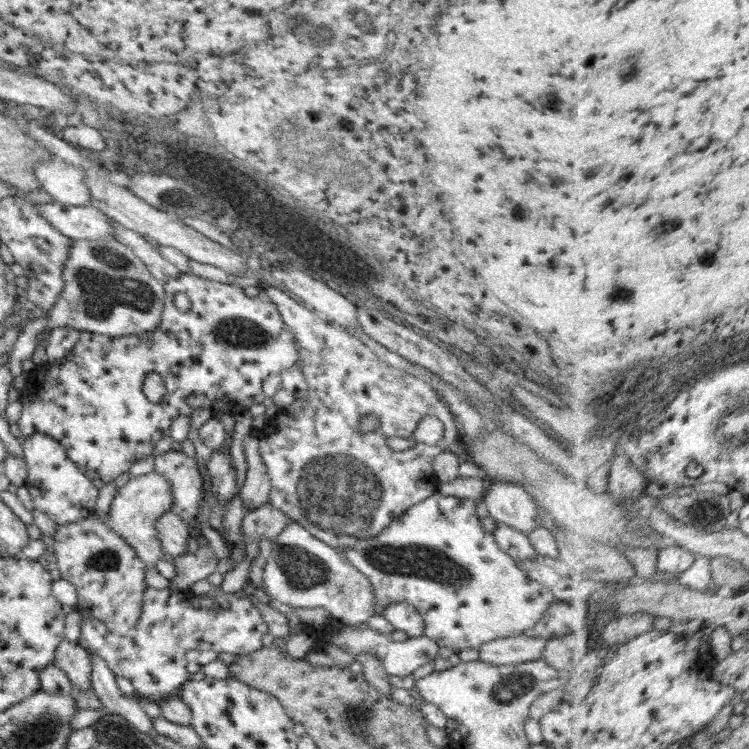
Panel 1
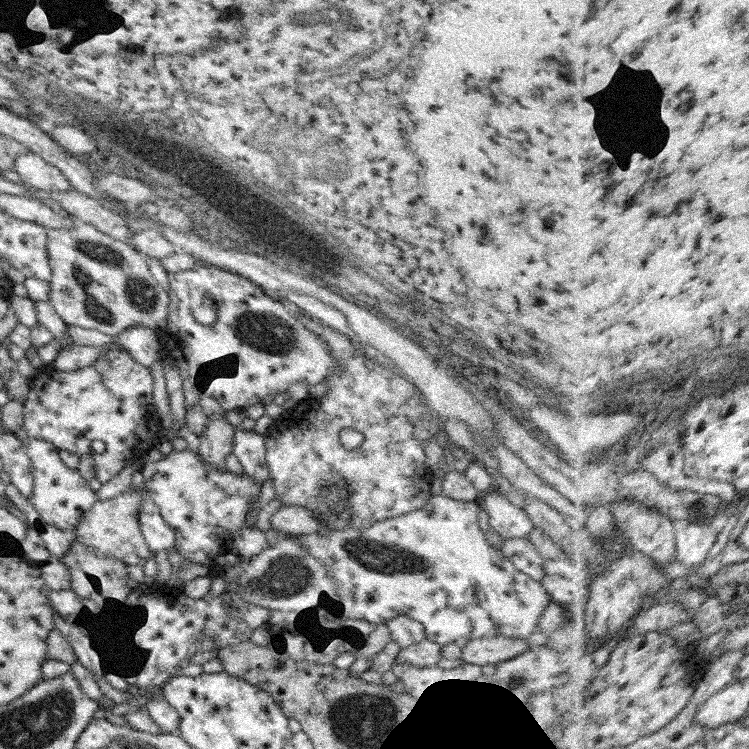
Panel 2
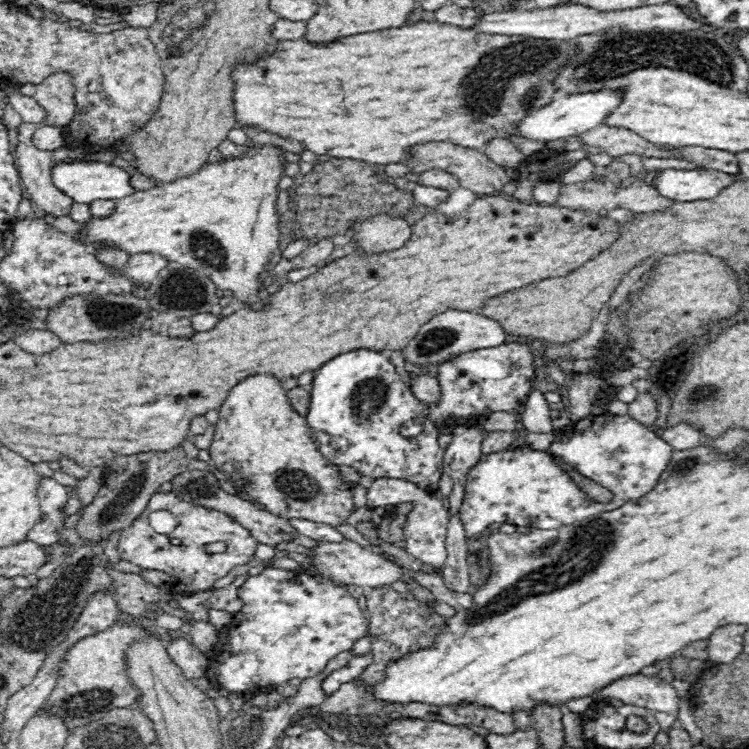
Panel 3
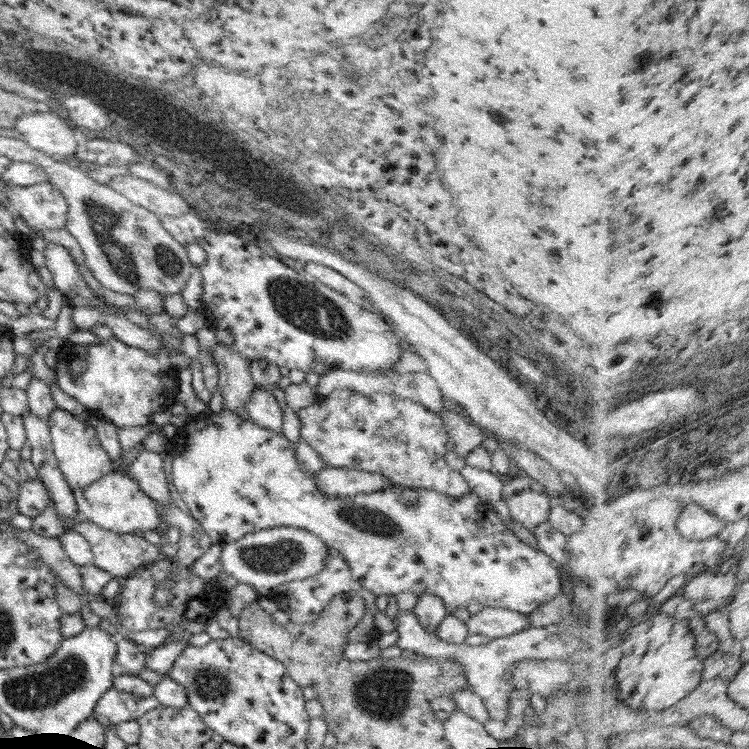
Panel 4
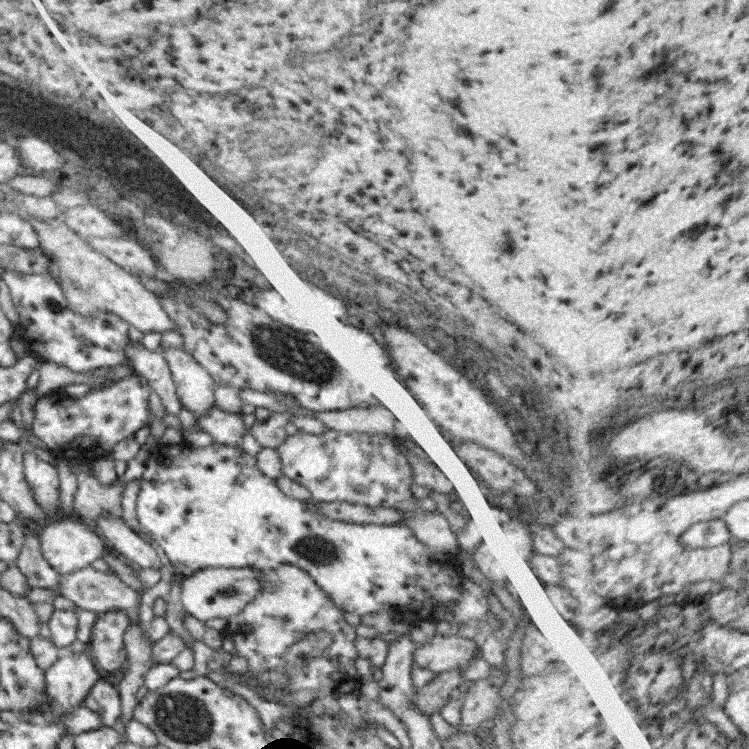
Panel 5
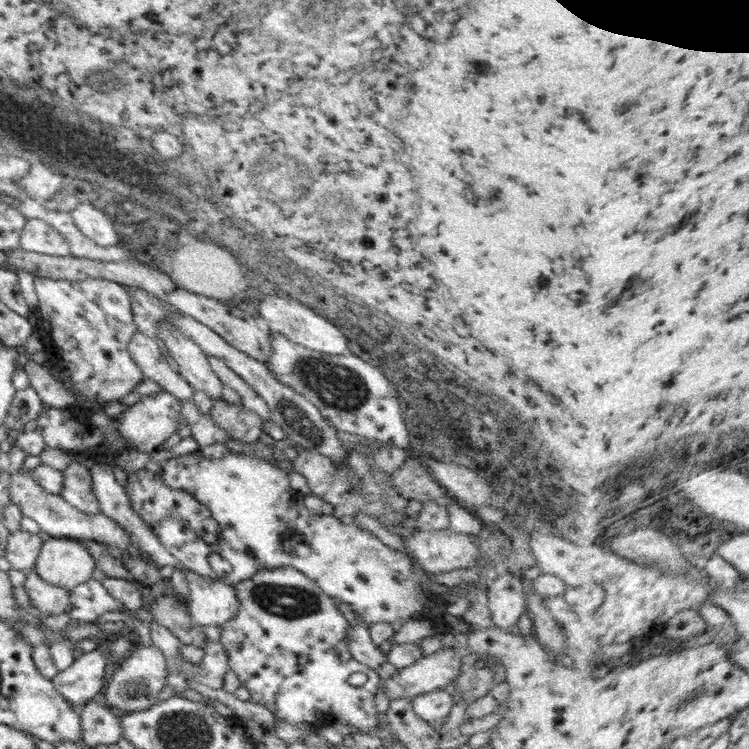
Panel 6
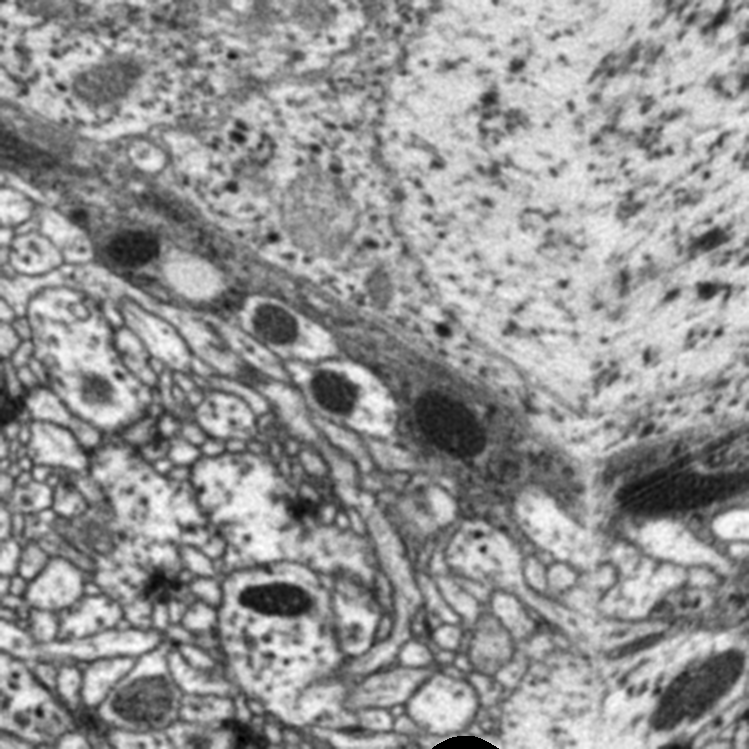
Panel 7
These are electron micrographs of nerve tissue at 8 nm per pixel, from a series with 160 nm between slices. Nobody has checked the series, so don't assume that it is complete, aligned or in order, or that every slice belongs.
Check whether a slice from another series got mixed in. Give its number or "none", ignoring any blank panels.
3

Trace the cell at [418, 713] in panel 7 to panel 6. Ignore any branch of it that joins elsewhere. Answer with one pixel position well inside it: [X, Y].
[433, 707]

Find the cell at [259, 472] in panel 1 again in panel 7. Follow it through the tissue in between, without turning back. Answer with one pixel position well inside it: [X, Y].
[223, 416]

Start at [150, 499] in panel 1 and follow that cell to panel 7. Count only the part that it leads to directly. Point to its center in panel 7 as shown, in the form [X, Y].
[60, 584]

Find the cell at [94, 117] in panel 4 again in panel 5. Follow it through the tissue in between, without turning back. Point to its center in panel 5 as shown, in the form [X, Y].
[34, 151]

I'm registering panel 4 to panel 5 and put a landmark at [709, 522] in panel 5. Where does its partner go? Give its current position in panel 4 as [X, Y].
[726, 504]

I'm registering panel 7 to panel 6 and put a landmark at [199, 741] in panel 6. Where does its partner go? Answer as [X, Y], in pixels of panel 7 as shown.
[214, 747]

